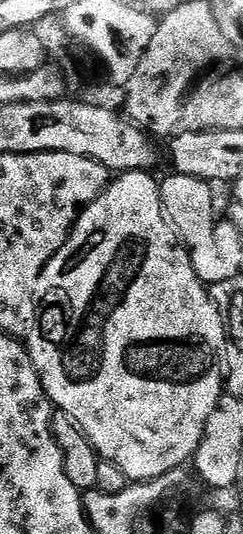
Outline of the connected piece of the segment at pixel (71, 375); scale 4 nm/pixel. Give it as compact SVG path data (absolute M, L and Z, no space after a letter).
M127 170L118 173L105 187L104 192L90 202L77 218L69 232L69 239L55 252L53 259L45 265L45 271L37 282L35 305L37 311L27 335L27 349L35 368L41 377L49 401L59 410L65 410L79 423L81 430L89 437L90 444L104 461L114 462L123 468L126 479L133 482L147 482L167 472L184 467L185 461L196 455L207 420L219 408L217 402L223 394L223 351L227 341L225 321L219 308L213 302L213 295L206 283L195 272L188 249L179 241L161 207L161 187L152 173L143 170Z

